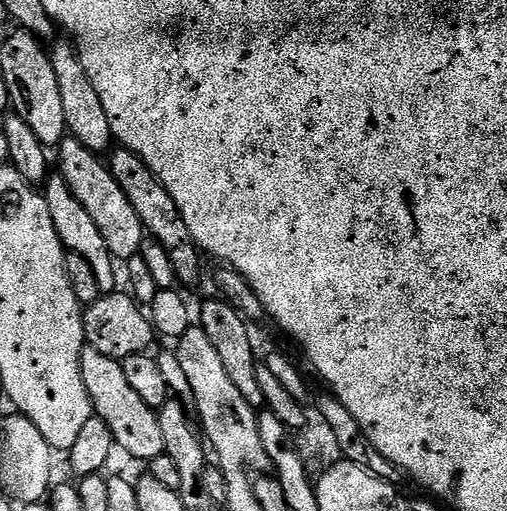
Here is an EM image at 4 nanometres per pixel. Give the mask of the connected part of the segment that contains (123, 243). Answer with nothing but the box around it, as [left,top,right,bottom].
[57,137,145,261]

